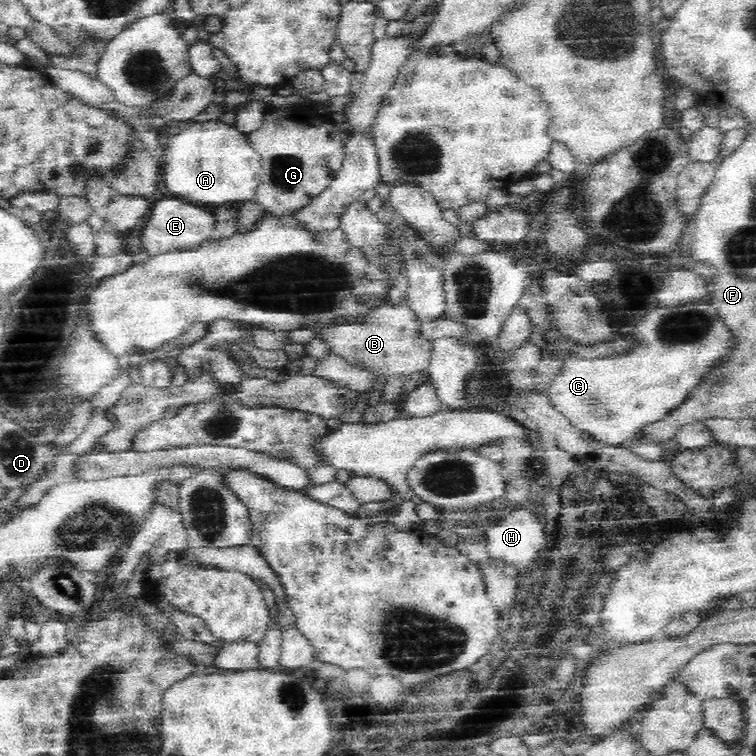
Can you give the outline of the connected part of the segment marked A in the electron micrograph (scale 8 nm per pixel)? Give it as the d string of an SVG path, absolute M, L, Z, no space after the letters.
M221 120L191 121L182 124L182 132L178 132L176 136L170 136L166 145L166 156L161 156L161 159L164 161L164 166L162 166L164 186L172 194L180 196L180 199L191 204L224 206L224 204L234 204L236 202L239 205L246 200L255 198L256 188L260 184L260 154L250 146L245 133Z

